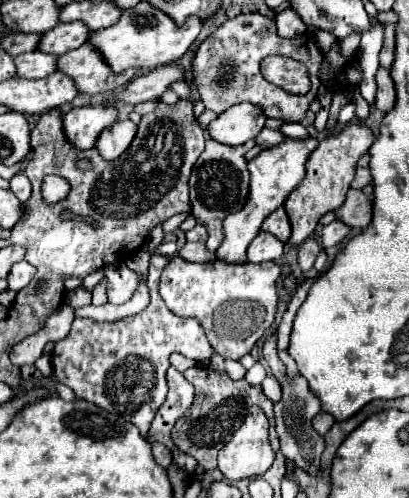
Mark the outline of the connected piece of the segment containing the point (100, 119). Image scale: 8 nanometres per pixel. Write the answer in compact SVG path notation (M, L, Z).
M74 107L62 117L62 129L74 149L92 149L102 129L116 121L114 107Z

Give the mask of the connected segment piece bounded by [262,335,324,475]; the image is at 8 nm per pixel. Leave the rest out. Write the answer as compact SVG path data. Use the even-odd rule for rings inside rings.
M270 335L266 339L262 347L262 357L266 359L272 375L278 379L284 391L284 397L280 399L280 403L276 403L276 409L274 409L276 411L276 432L280 437L280 451L285 458L292 459L296 467L302 467L304 471L314 475L320 469L320 455L324 451L324 437L318 435L312 427L312 417L320 411L320 401L310 393L308 381L304 377L296 377L294 381L286 379L286 369L276 353L276 335Z

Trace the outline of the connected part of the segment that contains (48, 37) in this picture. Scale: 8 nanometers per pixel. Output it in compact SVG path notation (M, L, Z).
M82 21L60 23L42 35L42 39L38 41L38 51L50 53L50 55L62 55L66 51L78 49L80 45L84 45L88 35L90 31L86 29L86 25L82 25Z

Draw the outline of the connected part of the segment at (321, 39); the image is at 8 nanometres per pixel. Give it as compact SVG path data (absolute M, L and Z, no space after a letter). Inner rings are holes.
M316 31L316 43L320 47L320 51L326 55L330 51L330 47L336 43L338 39L332 35L332 33L326 33L326 31Z

